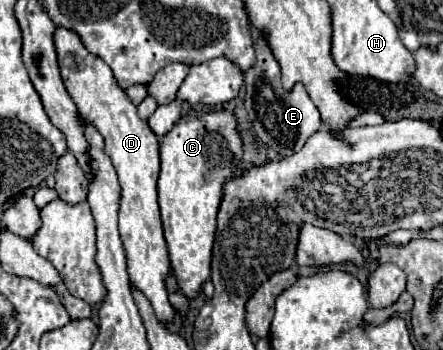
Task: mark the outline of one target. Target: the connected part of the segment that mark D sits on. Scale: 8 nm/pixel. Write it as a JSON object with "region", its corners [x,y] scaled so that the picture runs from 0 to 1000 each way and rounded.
{"region":[[[126,77],[122,89],[122,134],[131,157],[131,191],[149,243],[149,260],[167,283],[181,329],[217,363],[217,374],[235,391],[239,437],[248,443],[266,523],[271,523],[271,677],[289,734],[289,780],[293,803],[307,826],[316,826],[343,866],[361,917],[384,917],[397,889],[379,860],[379,831],[370,820],[370,786],[379,786],[384,740],[366,666],[361,597],[357,597],[357,551],[352,517],[361,489],[357,426],[361,403],[348,374],[321,346],[307,323],[307,300],[289,283],[284,260],[257,226],[253,197],[217,157],[208,157],[181,100],[149,77]]]}

